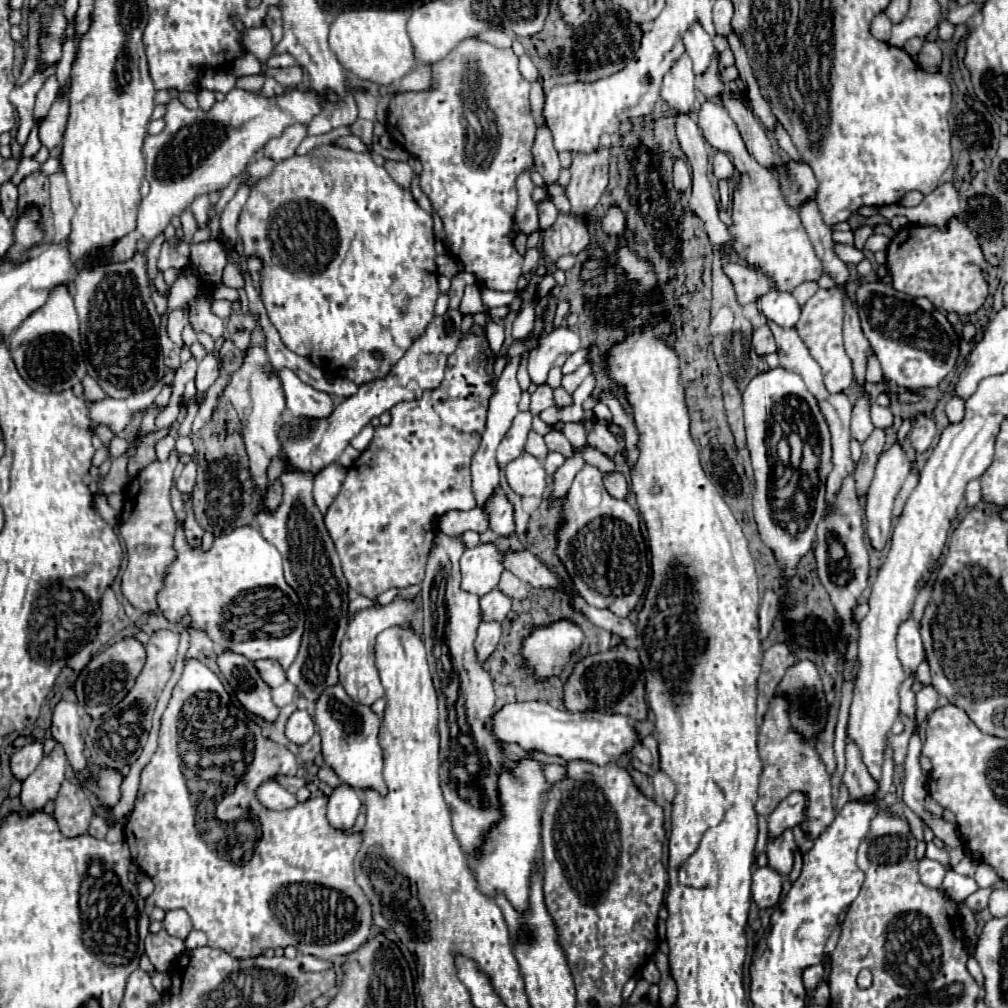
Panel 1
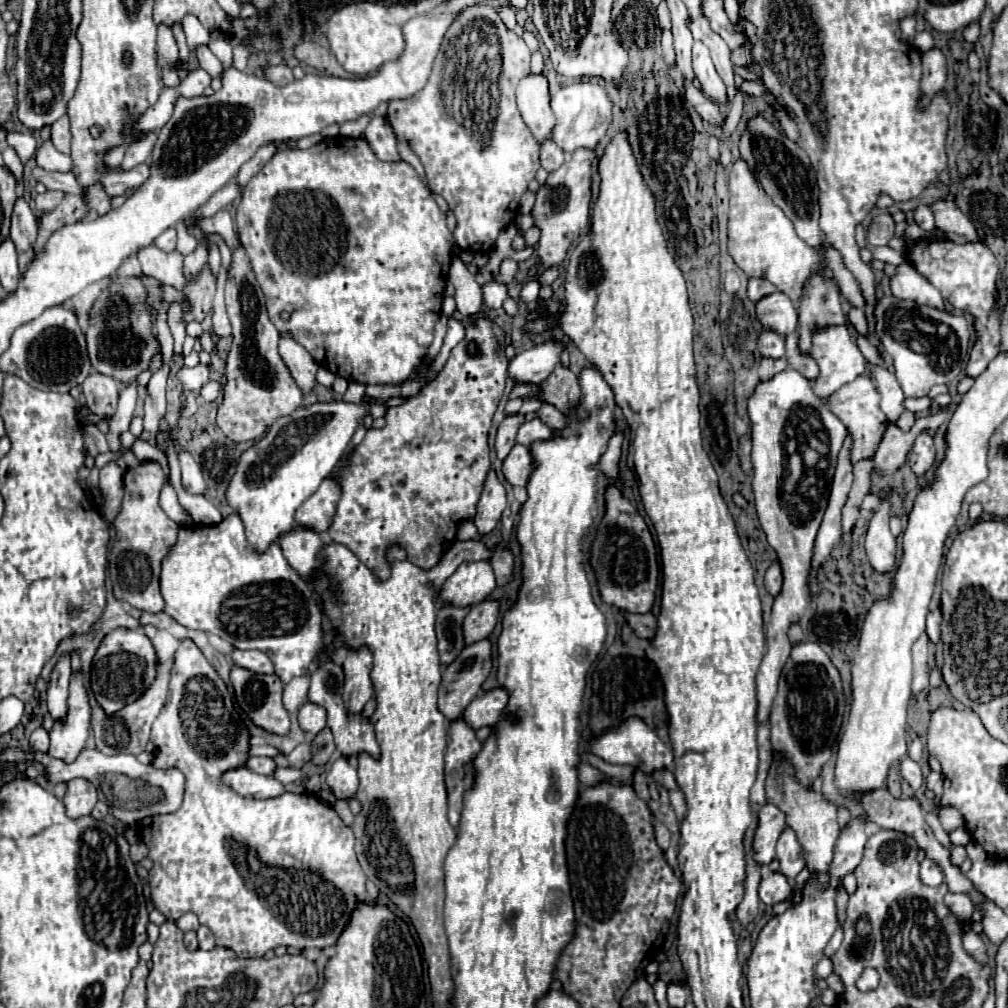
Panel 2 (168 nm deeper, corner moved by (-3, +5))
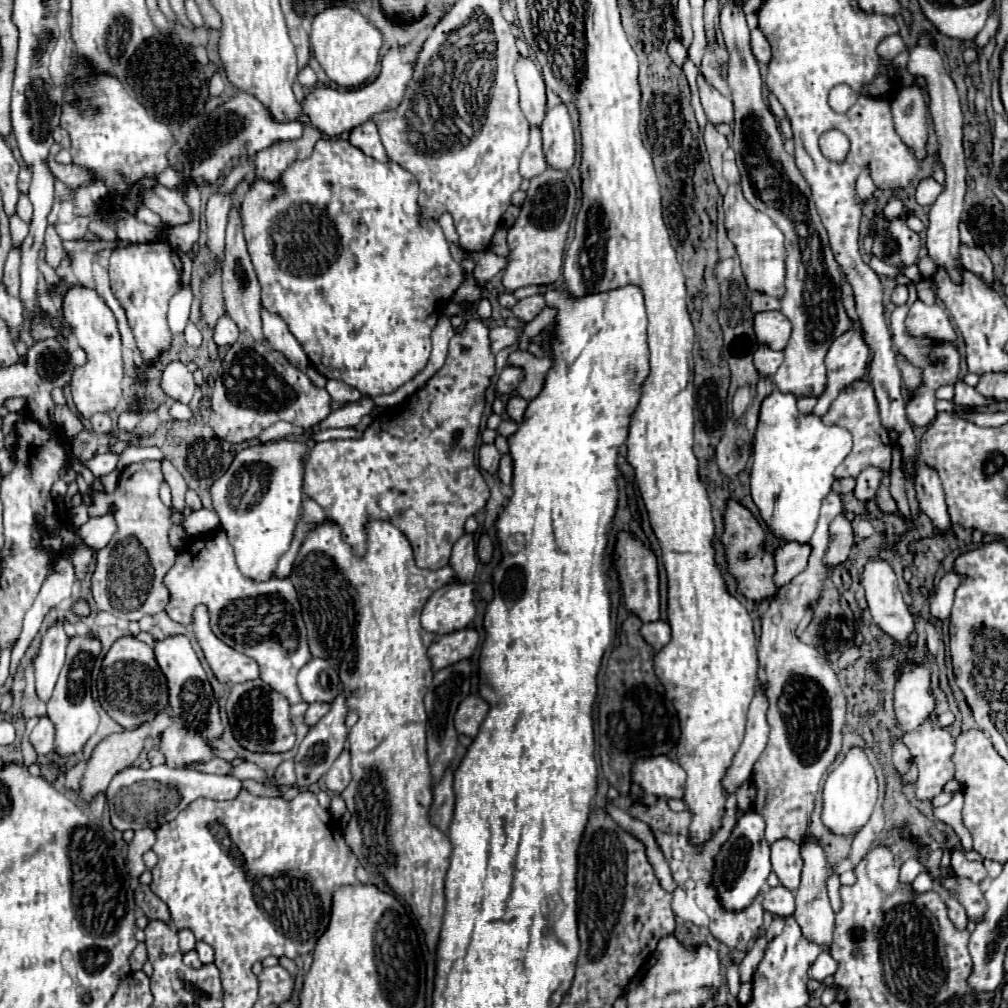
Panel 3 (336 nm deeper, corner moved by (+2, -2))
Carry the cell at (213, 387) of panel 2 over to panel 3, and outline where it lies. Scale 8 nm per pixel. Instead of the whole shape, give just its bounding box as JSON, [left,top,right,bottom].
[168,400,192,420]

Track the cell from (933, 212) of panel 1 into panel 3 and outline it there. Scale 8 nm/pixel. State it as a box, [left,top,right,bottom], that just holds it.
[960,246,994,288]

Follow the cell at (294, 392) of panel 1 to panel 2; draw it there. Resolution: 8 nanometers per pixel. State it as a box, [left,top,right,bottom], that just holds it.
[279,335,319,395]

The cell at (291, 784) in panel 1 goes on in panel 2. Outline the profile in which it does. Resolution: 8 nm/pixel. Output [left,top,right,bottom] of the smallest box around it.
[245,757,277,775]

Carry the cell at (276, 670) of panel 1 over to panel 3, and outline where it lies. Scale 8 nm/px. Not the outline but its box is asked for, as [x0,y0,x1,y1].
[190,604,258,684]

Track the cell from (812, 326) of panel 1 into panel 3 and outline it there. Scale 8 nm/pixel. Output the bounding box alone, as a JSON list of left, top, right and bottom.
[814,322,870,416]

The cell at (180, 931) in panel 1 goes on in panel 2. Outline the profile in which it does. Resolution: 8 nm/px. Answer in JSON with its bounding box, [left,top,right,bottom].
[175,913,199,931]

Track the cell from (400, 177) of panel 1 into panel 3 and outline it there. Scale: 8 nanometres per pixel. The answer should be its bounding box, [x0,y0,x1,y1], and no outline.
[350,120,386,162]

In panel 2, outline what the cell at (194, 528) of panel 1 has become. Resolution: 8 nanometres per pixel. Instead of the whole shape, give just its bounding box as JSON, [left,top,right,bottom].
[179,451,205,493]

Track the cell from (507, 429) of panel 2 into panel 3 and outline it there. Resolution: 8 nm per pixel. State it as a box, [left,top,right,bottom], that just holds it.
[478,444,500,474]

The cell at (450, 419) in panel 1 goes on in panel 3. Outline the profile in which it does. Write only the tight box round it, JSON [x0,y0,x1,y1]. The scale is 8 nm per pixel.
[304,318,494,570]

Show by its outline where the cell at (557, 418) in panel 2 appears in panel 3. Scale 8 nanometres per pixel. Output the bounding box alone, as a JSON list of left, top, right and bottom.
[506,396,528,422]

